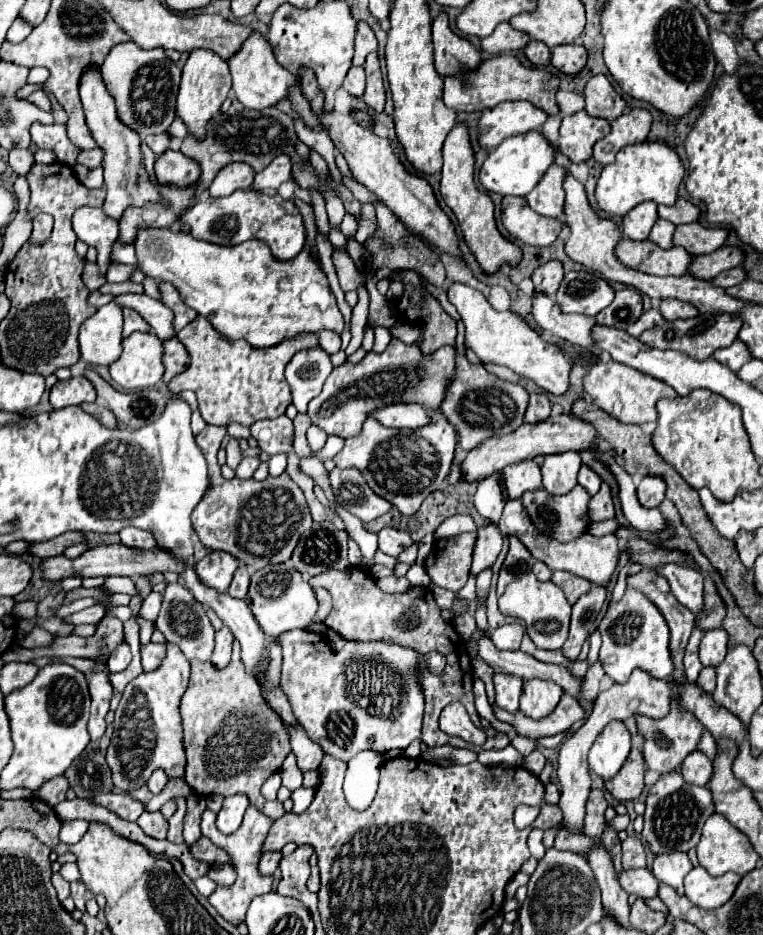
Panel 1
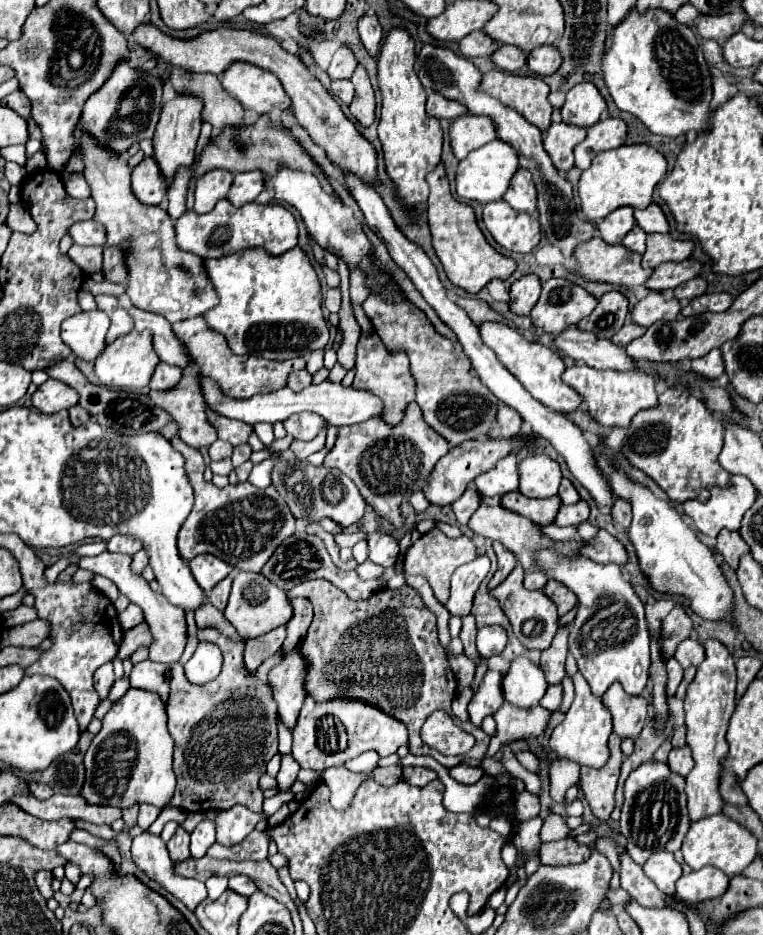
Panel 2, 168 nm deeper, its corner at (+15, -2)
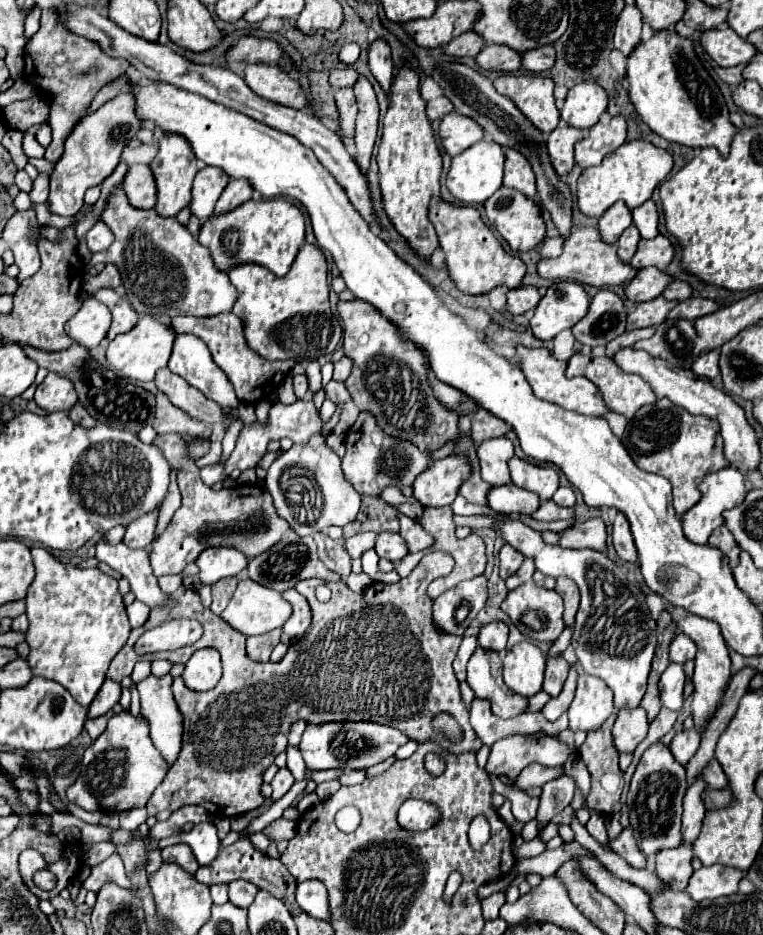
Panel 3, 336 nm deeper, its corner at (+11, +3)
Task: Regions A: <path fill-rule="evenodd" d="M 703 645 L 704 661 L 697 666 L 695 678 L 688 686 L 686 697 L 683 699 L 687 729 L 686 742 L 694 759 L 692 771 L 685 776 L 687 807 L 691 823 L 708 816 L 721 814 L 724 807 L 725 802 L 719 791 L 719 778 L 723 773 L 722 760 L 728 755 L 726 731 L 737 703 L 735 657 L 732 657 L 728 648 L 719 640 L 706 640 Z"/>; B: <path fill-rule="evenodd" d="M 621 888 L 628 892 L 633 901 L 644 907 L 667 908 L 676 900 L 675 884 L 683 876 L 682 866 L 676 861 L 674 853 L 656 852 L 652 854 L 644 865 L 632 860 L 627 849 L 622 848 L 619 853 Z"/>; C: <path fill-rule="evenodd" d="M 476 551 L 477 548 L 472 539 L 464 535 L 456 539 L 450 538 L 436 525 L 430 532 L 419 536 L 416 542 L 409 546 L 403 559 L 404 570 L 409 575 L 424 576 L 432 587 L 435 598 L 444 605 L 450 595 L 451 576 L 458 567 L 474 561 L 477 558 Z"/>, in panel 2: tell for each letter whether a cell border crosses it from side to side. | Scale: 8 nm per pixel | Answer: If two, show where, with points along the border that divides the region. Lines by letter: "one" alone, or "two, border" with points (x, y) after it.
A: one
B: two, border (643, 865), (642, 869), (645, 875), (653, 884), (667, 895), (674, 896)
C: one

